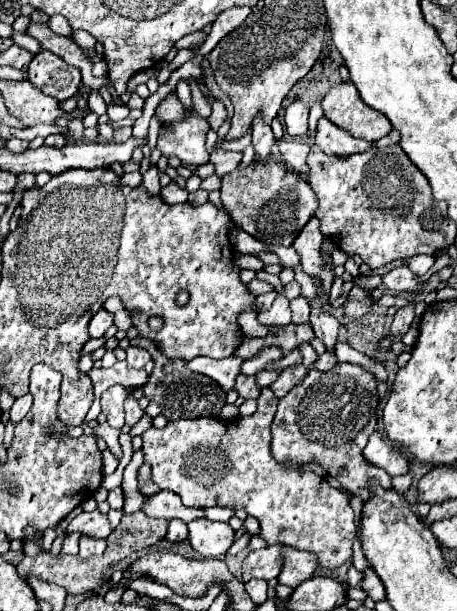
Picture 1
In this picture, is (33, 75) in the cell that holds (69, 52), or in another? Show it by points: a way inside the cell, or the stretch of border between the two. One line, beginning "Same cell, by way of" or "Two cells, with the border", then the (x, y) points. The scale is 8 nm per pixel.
Two cells, with the border (42, 49), (57, 54), (66, 64), (79, 68), (82, 88)

